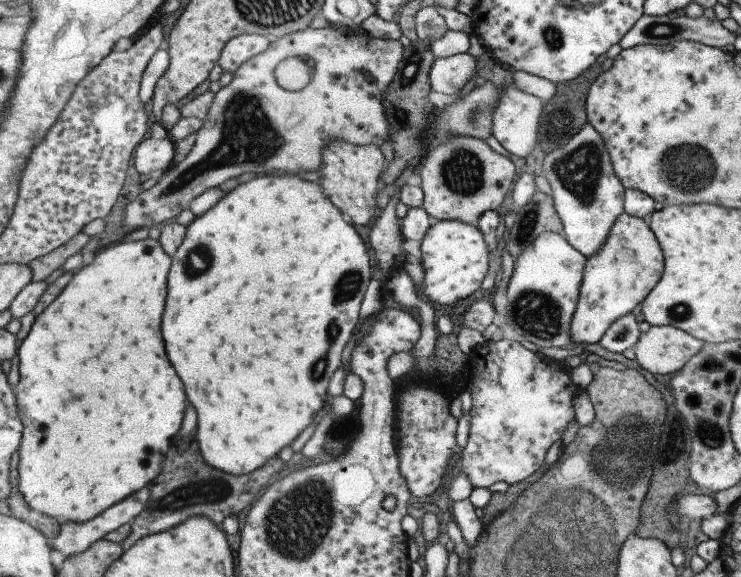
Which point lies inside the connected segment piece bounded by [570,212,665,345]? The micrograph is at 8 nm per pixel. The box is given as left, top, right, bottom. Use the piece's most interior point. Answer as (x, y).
(618, 279)

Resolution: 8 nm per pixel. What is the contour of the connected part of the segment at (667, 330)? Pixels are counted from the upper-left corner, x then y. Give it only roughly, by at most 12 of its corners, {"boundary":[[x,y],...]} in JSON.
{"boundary":[[653,325],[634,350],[641,368],[678,371],[705,342]]}

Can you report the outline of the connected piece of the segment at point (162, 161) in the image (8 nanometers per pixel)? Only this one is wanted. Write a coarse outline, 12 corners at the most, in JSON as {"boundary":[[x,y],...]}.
{"boundary":[[147,138],[135,153],[136,170],[162,175],[174,164],[176,143]]}

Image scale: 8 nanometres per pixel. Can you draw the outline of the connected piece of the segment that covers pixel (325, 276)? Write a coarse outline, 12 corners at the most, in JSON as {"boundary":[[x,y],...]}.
{"boundary":[[297,173],[188,227],[167,354],[243,476],[325,404],[371,282]]}

